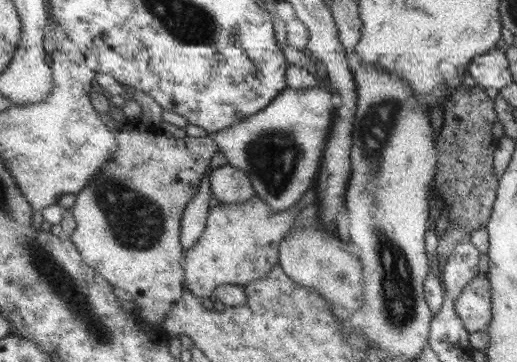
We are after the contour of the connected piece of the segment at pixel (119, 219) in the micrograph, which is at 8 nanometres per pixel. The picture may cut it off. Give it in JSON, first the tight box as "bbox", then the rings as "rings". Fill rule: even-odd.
{"bbox":[70,112,219,326],"rings":[[[106,112],[100,116],[108,130],[118,142],[118,151],[112,153],[111,161],[90,180],[84,190],[75,195],[76,201],[70,208],[76,221],[71,242],[81,253],[83,261],[93,268],[104,280],[122,288],[132,296],[138,306],[138,314],[146,325],[160,326],[173,309],[173,304],[183,295],[182,243],[180,243],[181,218],[188,202],[196,196],[200,183],[208,178],[210,160],[219,147],[212,136],[205,138],[166,138],[159,129],[143,127],[138,120],[124,118],[122,122],[112,120]]]}

